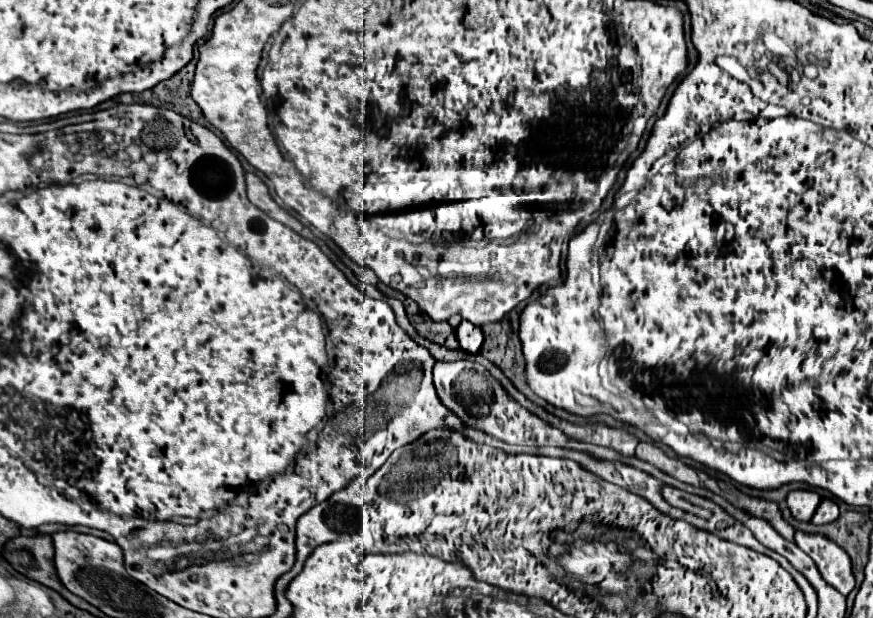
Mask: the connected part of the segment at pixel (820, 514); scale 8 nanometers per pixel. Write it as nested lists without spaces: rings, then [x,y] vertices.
[[[823,500],[813,516],[813,524],[819,526],[819,524],[831,524],[839,518],[839,506],[833,502],[833,500]]]

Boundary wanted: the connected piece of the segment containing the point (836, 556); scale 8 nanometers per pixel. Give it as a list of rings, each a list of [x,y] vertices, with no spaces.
[[[795,532],[795,544],[807,556],[811,556],[811,560],[817,564],[821,578],[829,586],[833,586],[841,594],[849,594],[855,588],[851,560],[847,554],[843,554],[843,548],[831,544],[831,540],[827,540],[825,536],[803,532]]]

